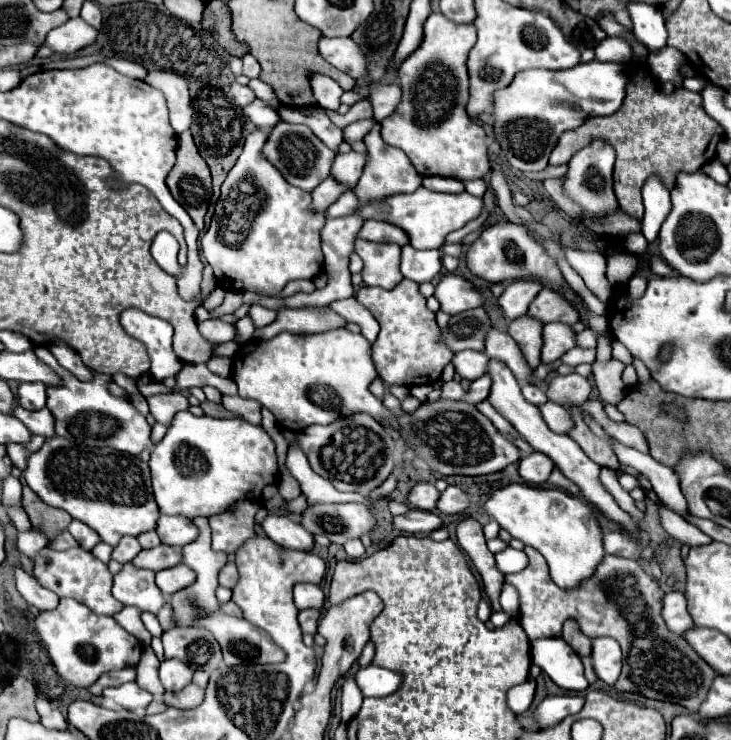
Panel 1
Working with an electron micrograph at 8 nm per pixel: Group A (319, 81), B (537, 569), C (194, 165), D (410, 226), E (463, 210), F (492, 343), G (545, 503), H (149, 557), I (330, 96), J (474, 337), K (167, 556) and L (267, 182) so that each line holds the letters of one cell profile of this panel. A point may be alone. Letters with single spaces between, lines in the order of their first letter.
A I
B
C
D E
F
G
H K
J
L

